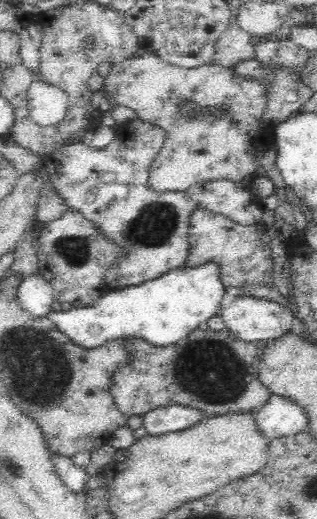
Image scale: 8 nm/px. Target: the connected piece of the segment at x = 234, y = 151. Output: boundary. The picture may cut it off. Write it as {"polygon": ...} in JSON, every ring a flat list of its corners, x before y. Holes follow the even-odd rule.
{"polygon":[[139,48,127,60,112,65,104,83,105,91,108,93,109,109,116,104,127,106,133,109,141,120,157,124,166,132,166,139,160,152,147,166,148,185,153,192,181,192,204,178,219,177,234,181,249,181,256,176,251,153,259,145,255,142,255,138,261,130,259,116,265,106,265,91,257,80,246,79,234,69,210,62,195,68,183,67,162,59,153,51],[177,100,193,100,202,106,230,106,232,114,226,120,181,119,177,113]]}

